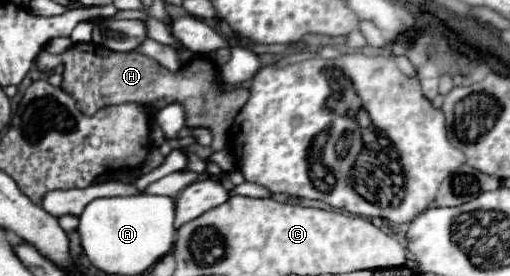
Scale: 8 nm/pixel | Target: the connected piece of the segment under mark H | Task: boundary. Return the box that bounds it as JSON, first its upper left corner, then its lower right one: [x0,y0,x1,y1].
[35,43,249,151]

